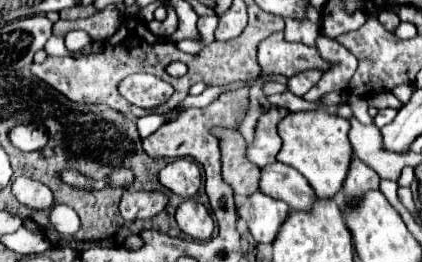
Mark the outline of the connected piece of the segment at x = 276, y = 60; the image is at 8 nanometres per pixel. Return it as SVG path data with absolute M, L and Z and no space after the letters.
M283 31L273 33L271 37L259 43L259 65L263 69L261 75L279 73L285 77L293 77L307 69L327 73L333 67L329 61L321 57L321 53L315 47L285 41Z

